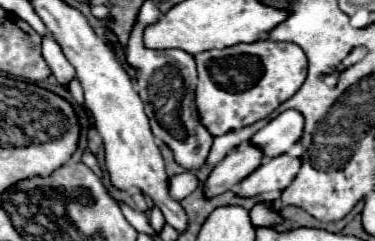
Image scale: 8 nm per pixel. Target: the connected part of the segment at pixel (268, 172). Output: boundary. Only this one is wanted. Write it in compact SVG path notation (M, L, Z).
M279 155L273 159L265 157L249 177L235 185L233 193L237 197L255 197L267 191L283 191L295 179L299 167L301 159L291 155Z

